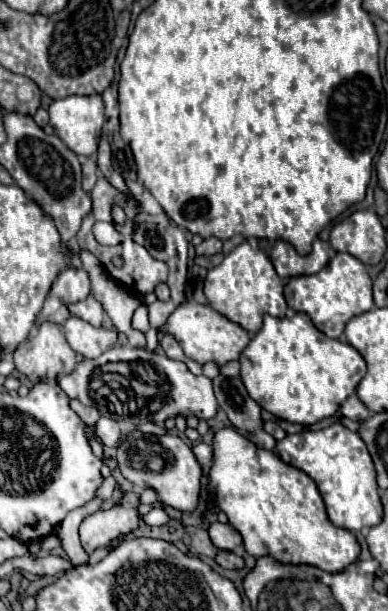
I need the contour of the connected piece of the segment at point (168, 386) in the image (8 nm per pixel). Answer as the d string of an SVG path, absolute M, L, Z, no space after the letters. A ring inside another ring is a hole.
M131 345L111 347L97 359L79 361L73 373L59 377L57 383L71 399L79 399L83 405L95 407L101 415L113 417L125 427L143 425L149 421L163 425L167 417L177 415L197 415L199 419L211 419L217 413L217 399L209 377L193 375L181 361L173 361L155 351L135 349ZM107 363L125 363L129 369L127 377L103 373Z

